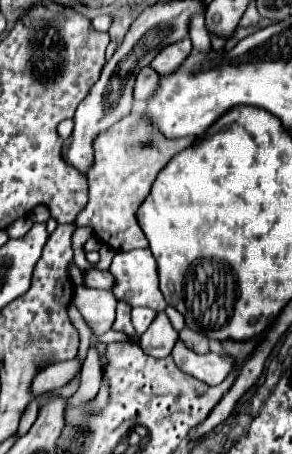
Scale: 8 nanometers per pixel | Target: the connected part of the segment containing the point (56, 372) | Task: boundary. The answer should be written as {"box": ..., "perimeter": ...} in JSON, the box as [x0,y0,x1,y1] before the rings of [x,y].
{"box":[31,360,79,396],"perimeter":[[[67,360],[67,362],[59,362],[59,364],[51,364],[47,366],[43,372],[39,372],[33,378],[31,384],[31,394],[33,396],[43,396],[45,392],[51,392],[55,388],[65,386],[75,374],[79,372],[79,360]]]}

